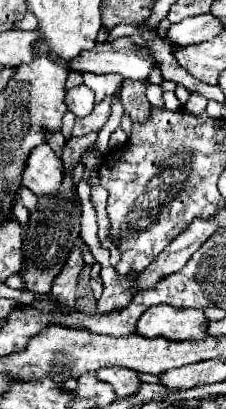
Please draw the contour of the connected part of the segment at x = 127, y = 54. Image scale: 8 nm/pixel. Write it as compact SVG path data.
M117 38L113 42L97 44L91 52L81 52L71 62L73 72L117 72L123 78L131 80L147 80L151 70L159 68L151 52L147 48L139 52L129 38Z

